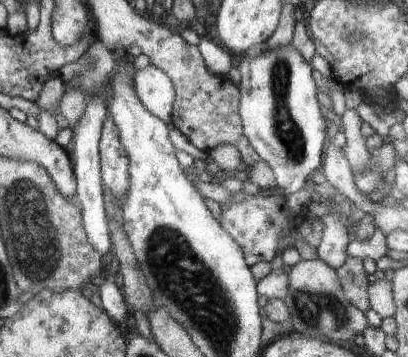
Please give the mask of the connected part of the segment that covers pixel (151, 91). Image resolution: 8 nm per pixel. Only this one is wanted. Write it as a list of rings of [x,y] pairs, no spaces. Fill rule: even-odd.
[[[150,63],[144,68],[136,68],[132,84],[142,106],[163,123],[170,124],[175,88],[166,72]]]

